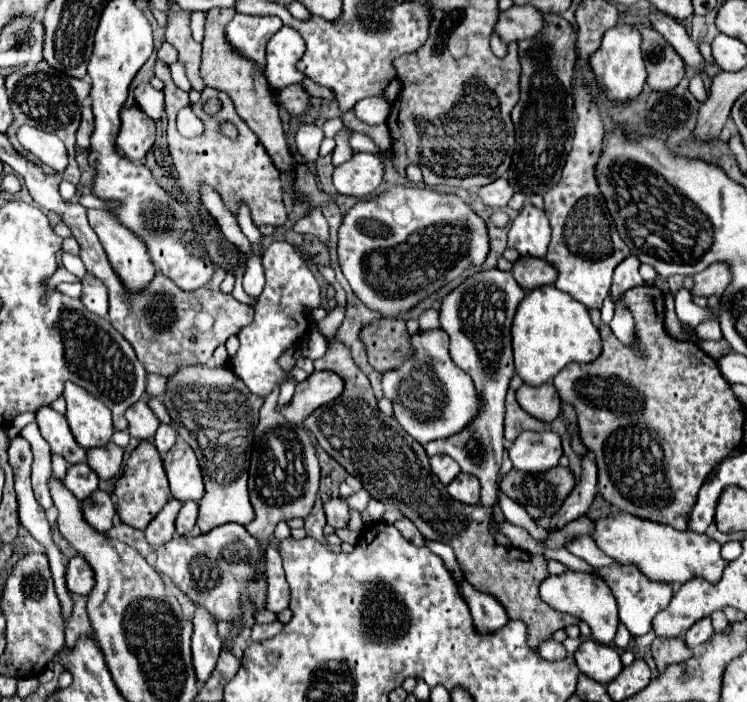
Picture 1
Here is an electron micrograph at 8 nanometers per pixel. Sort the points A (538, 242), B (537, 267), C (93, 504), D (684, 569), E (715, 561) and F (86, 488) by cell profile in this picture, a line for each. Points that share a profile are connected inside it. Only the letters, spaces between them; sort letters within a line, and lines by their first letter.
A
B
C
D E
F

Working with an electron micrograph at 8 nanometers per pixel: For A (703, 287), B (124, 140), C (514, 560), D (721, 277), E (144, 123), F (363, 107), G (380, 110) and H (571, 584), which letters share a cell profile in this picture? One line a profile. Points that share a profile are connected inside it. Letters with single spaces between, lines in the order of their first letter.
A D
B E
C
F G
H

